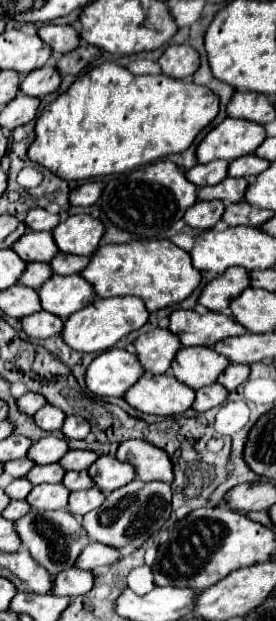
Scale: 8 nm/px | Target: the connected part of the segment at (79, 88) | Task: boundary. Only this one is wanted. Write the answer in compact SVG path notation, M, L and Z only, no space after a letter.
M103 62L91 68L85 76L77 78L67 92L63 92L41 112L35 124L35 142L29 146L29 158L65 180L121 174L157 162L167 154L187 150L195 136L211 124L217 112L219 96L207 86L177 80L165 74L135 76L115 62Z

